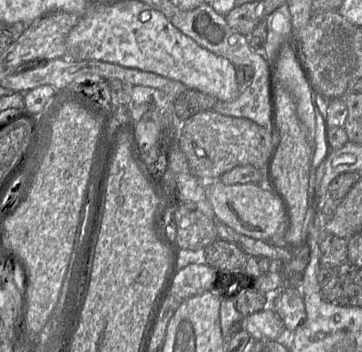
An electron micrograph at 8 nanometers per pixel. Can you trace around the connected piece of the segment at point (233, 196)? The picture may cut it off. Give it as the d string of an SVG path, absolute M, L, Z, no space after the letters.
M219 179L207 184L209 199L216 217L239 234L286 246L282 234L287 226L287 210L267 184L223 184Z

